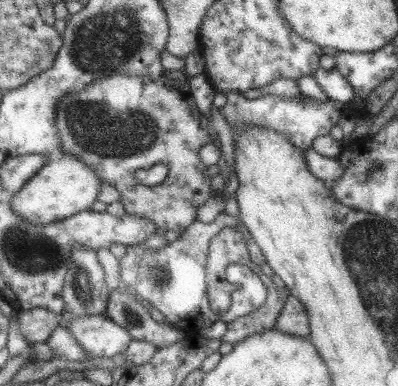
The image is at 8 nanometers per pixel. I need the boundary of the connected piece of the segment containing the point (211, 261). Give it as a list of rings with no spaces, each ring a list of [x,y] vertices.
[[[223,228],[208,244],[206,257],[206,292],[210,308],[215,312],[228,308],[227,282],[223,282],[223,243],[225,241],[241,241],[239,232],[233,228]]]

